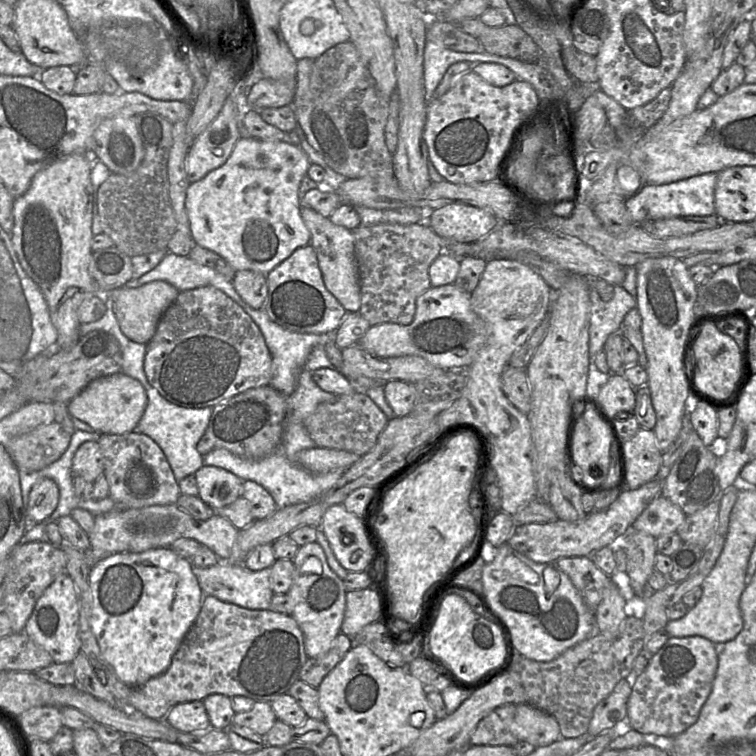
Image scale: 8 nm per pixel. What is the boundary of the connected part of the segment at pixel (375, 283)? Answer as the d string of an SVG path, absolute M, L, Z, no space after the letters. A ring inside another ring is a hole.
M426 222L414 224L382 223L359 225L354 234L354 251L361 290L359 314L371 326L412 322L416 299L431 287L429 267L445 244Z

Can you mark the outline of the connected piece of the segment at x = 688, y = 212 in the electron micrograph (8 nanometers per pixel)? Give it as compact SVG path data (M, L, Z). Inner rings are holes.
M704 173L668 184L644 184L633 196L625 199L626 209L632 223L640 225L648 220L684 216L711 216L715 212L714 188L717 173Z

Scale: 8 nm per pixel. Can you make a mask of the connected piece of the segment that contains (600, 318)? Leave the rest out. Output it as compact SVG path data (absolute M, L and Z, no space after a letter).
M614 286L613 297L604 302L598 292L589 287L590 324L589 324L589 356L590 362L596 354L603 350L608 336L620 332L626 314L636 307L636 298L622 286Z

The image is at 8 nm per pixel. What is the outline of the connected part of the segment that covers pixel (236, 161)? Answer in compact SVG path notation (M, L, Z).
M243 135L235 144L228 160L220 167L209 172L201 180L190 183L185 200L185 207L189 219L189 229L196 245L211 250L224 258L235 271L251 270L267 275L276 266L286 260L292 253L303 246L309 245L311 234L301 217L300 183L307 175L311 162L303 149L289 141L268 141Z

